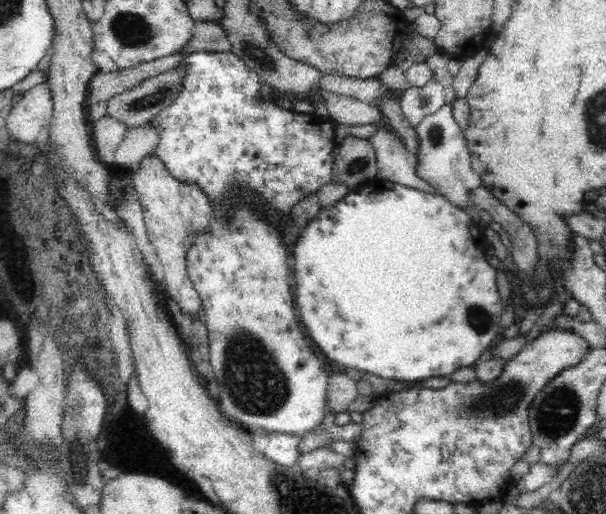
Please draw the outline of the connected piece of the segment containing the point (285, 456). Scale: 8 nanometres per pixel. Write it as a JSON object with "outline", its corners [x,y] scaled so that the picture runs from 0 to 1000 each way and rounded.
{"outline":[[[446,840],[444,864],[439,868],[434,885],[462,905],[482,909],[492,901],[492,893],[500,883],[495,875],[498,844],[467,844],[462,840]]]}

